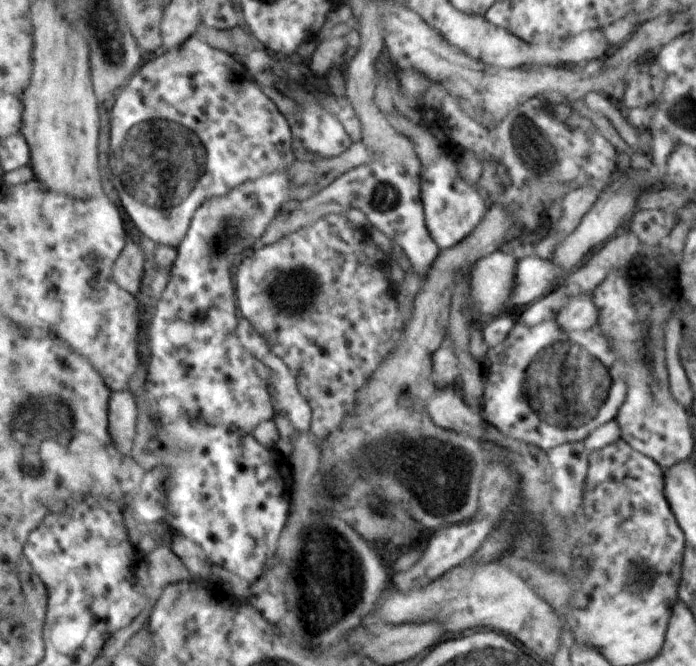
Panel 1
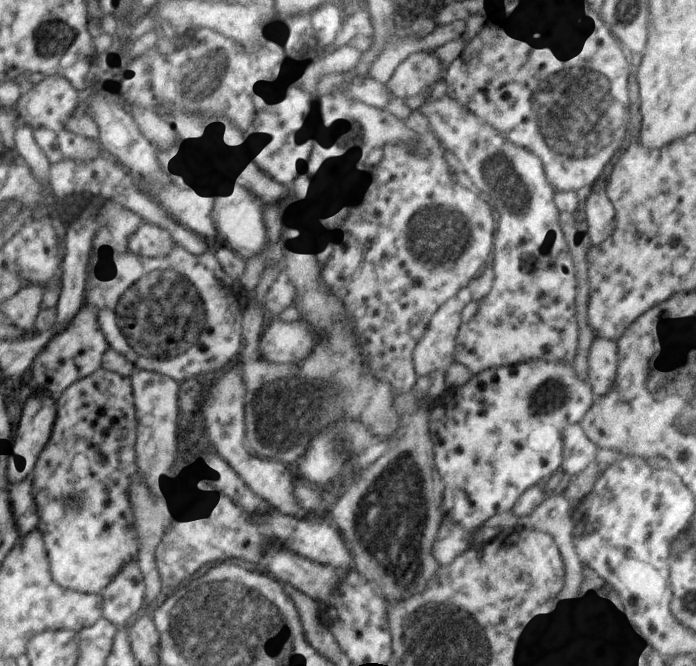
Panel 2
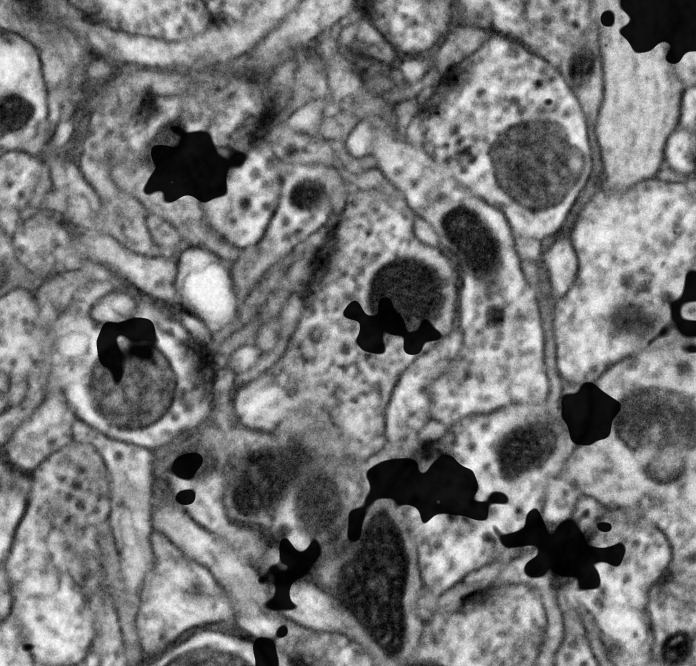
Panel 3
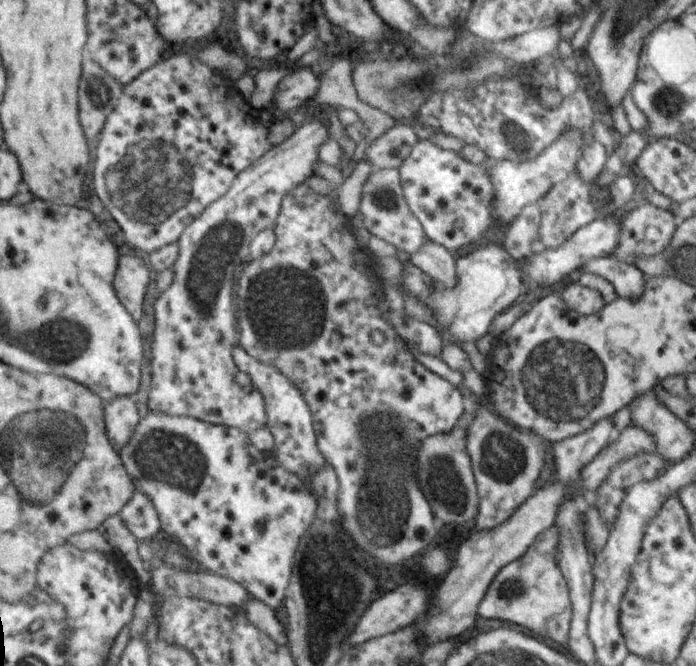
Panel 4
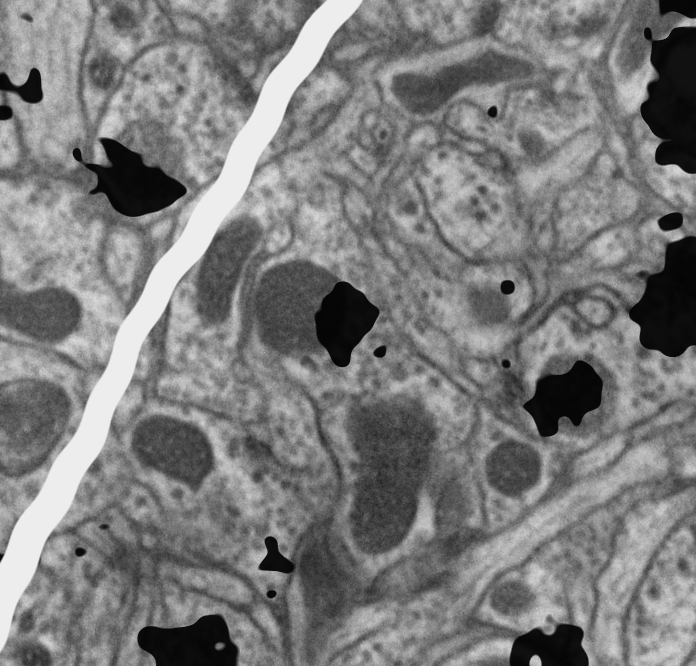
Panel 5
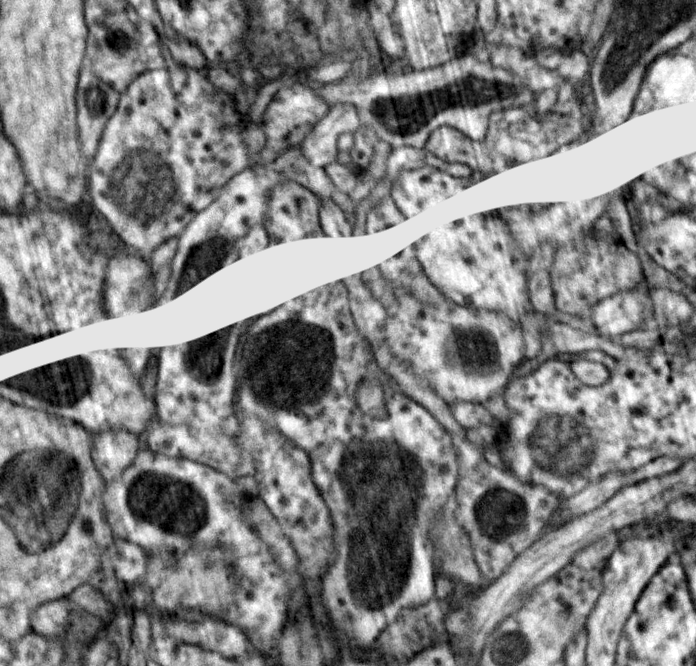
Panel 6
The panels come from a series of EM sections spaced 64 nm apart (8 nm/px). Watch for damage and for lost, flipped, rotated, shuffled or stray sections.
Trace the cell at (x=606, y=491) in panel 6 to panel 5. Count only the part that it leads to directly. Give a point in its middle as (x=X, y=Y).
(x=603, y=456)

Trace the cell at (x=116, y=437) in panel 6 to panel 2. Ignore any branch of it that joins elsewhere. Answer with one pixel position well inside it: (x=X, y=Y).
(x=600, y=358)

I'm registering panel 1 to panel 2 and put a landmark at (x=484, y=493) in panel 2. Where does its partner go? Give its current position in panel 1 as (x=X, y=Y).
(x=234, y=548)

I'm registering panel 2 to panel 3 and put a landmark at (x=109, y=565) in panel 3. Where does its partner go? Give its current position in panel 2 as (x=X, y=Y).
(x=131, y=494)

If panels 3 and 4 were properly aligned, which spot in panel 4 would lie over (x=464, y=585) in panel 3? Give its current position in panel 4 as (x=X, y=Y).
(x=244, y=597)

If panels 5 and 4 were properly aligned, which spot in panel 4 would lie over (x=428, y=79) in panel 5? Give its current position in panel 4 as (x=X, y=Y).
(x=403, y=75)

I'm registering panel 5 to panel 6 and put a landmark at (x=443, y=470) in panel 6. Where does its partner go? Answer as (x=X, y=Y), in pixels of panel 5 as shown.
(x=458, y=427)

